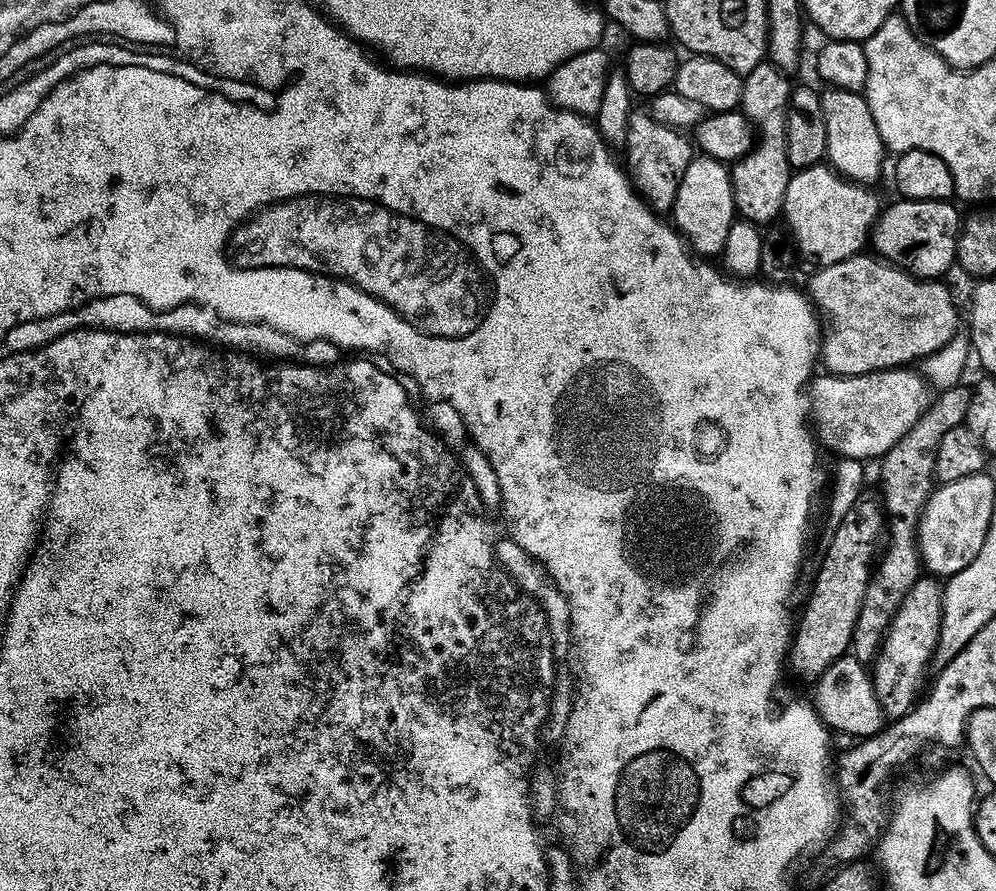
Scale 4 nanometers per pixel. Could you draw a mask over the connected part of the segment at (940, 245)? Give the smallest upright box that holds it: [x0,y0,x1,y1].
[870,198,962,280]

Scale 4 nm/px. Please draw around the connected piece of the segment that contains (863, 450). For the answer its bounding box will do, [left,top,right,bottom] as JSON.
[806,366,930,462]

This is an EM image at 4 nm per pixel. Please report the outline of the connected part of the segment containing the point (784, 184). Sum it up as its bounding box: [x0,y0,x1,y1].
[731,106,794,226]

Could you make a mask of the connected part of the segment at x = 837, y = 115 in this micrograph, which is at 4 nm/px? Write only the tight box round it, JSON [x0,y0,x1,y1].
[820,87,886,186]

